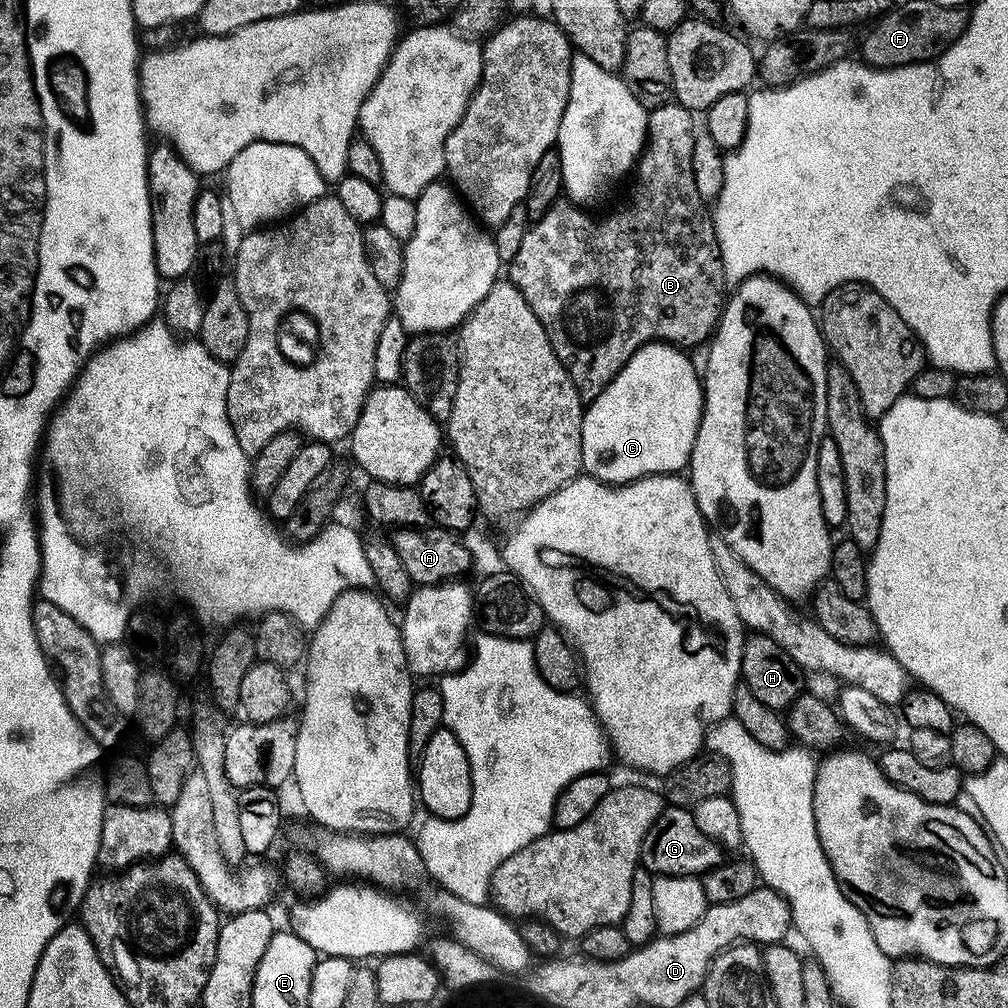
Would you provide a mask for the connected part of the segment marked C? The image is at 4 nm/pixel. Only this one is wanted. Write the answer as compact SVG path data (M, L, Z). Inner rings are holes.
M661 340L644 344L599 395L589 401L582 426L581 467L591 479L605 484L625 484L643 476L678 474L691 463L704 396L702 380L694 373L690 359L683 349Z

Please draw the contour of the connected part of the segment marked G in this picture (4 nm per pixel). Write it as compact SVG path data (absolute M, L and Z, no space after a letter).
M675 806L665 807L660 816L650 826L640 851L641 865L653 877L696 876L717 868L722 863L721 845L711 840L696 824L696 817L689 809Z

